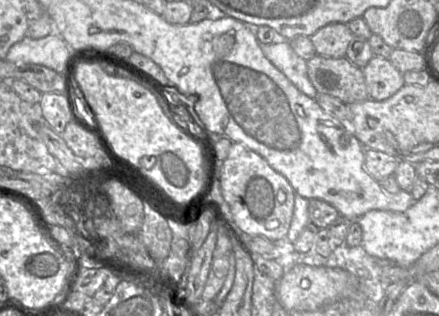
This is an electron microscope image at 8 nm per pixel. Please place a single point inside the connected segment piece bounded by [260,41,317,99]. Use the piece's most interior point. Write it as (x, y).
(281, 55)

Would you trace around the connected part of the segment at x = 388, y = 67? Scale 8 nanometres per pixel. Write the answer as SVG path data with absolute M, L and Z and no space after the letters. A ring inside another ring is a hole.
M374 55L362 68L368 96L384 101L405 85L403 74L387 58Z

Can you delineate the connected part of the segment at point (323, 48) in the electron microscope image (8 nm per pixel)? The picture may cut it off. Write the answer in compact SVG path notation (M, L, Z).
M330 23L316 31L310 39L318 55L341 58L346 56L353 36L347 24Z

